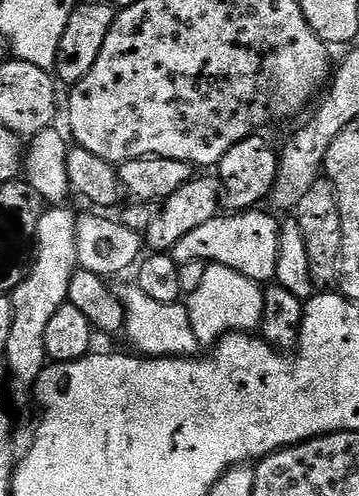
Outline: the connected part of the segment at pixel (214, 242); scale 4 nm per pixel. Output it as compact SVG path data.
M254 208L234 214L220 214L207 220L202 227L187 233L173 246L171 251L173 259L178 266L193 260L203 260L210 264L229 267L258 284L272 283L278 270L281 227L280 221L275 220L272 213L269 215L263 211Z

